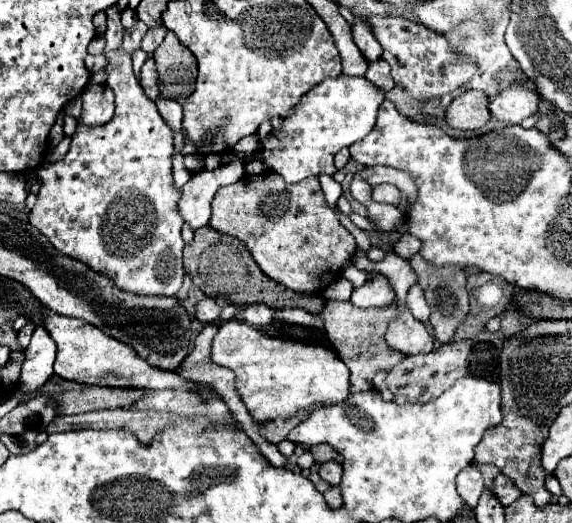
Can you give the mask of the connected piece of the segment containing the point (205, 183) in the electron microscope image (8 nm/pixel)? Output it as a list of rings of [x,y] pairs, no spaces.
[[[235,158],[231,164],[223,164],[215,170],[201,170],[191,176],[183,186],[179,198],[179,214],[191,230],[209,224],[211,218],[211,200],[219,186],[233,184],[245,174],[243,160]]]

